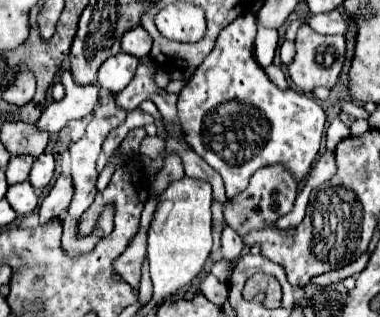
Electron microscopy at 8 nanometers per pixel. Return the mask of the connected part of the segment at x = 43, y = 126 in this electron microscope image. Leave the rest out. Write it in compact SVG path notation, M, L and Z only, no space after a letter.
M65 69L61 73L61 83L65 85L65 97L61 101L53 101L39 117L37 129L47 133L59 133L71 119L81 119L93 111L97 103L97 85L77 85L71 73Z

